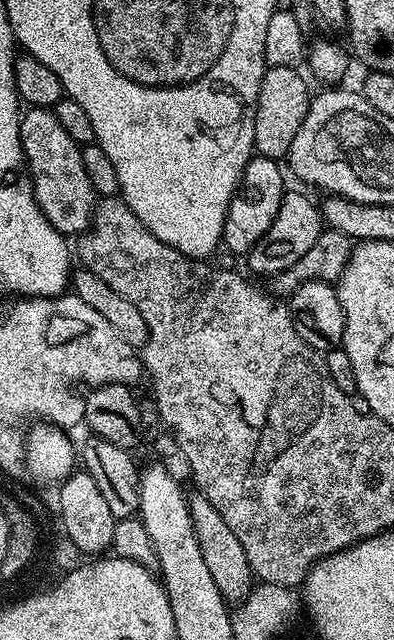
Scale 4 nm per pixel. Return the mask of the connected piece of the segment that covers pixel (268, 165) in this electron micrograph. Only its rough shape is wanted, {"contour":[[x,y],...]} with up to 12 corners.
{"contour":[[246,163],[222,244],[245,257],[268,234],[288,184],[281,163]]}

